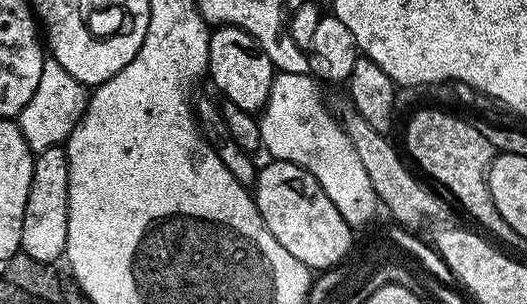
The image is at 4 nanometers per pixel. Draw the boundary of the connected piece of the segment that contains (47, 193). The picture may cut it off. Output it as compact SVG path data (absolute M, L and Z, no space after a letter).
M62 146L45 149L34 156L33 177L29 185L29 197L25 201L25 217L21 221L22 254L33 257L33 261L45 261L54 264L55 259L62 260L67 250L67 234L69 233L69 161L66 150Z

